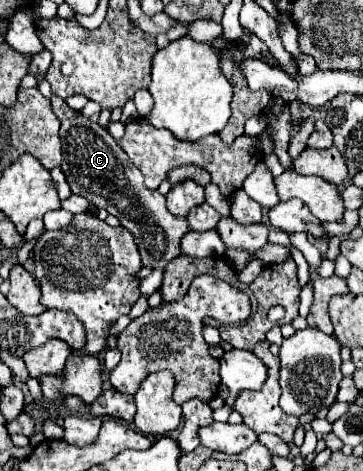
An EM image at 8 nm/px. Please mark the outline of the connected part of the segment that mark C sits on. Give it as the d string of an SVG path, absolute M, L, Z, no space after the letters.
M51 97L53 113L61 121L61 145L63 145L63 163L61 171L67 177L67 183L75 195L85 197L89 203L117 215L121 225L135 235L135 243L141 253L143 267L163 269L171 259L175 259L179 251L181 237L189 231L185 219L175 217L165 207L165 197L159 191L149 191L143 185L143 175L131 159L123 153L111 133L93 123L89 117L71 109L63 99Z

